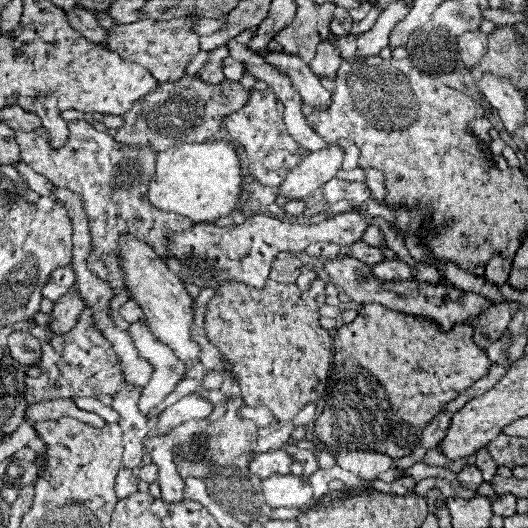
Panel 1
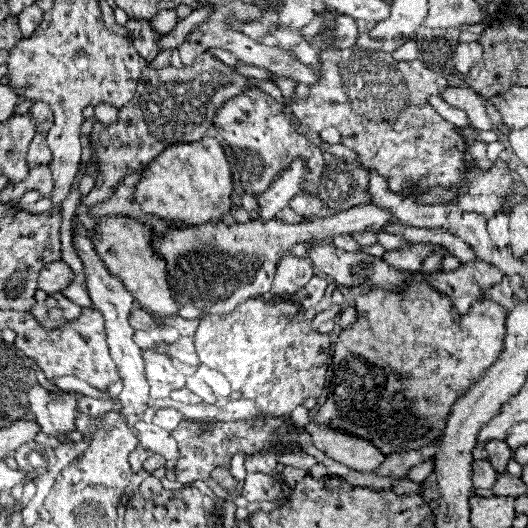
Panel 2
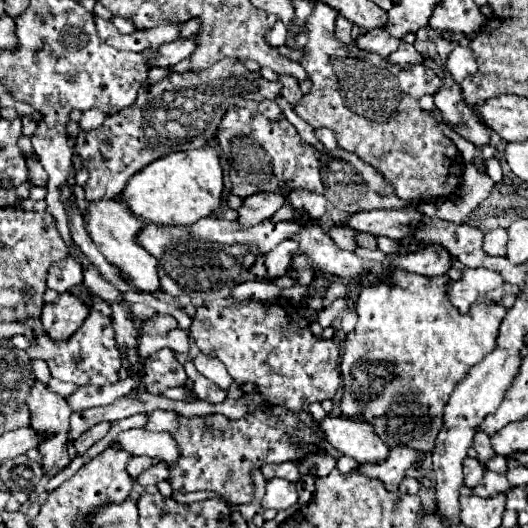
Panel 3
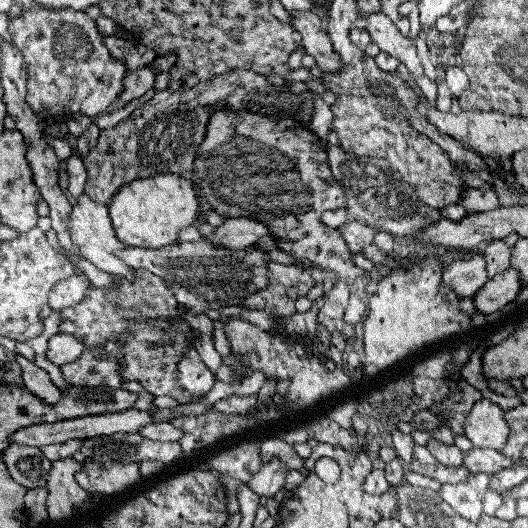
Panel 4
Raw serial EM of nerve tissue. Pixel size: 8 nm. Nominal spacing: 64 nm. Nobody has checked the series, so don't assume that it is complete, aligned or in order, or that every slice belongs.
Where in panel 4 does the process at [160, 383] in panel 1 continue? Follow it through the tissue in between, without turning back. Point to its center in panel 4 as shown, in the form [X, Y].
[195, 376]

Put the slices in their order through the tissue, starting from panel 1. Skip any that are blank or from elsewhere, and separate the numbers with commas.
1, 2, 3, 4

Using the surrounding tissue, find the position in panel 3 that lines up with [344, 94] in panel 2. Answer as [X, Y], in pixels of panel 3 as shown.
[340, 95]

